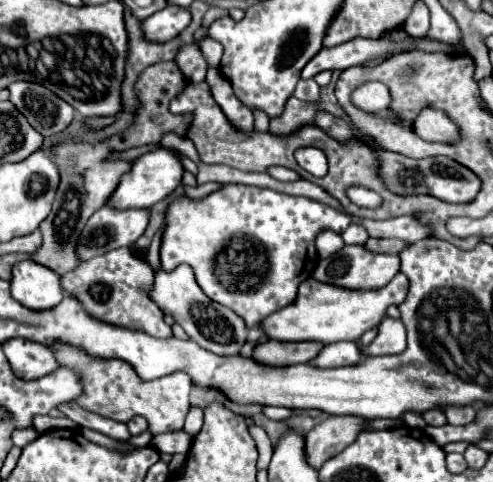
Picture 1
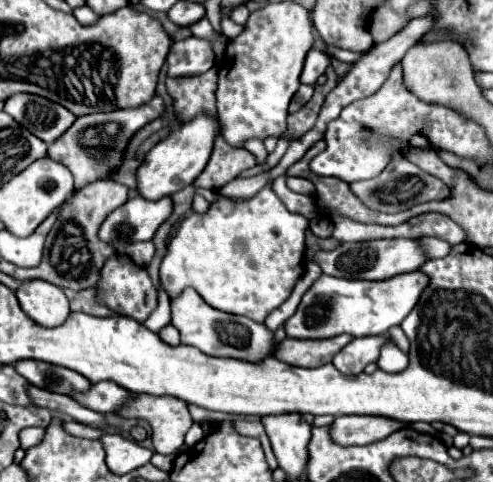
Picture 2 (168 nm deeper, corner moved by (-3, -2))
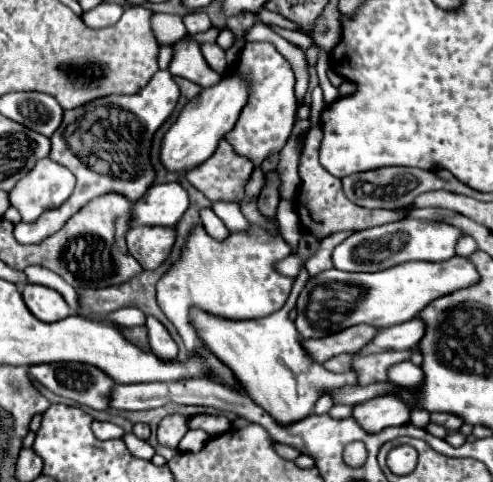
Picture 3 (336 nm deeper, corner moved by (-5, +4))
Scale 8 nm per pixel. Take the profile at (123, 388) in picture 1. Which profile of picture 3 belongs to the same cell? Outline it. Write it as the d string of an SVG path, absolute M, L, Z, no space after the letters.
M173 413L173 415L167 415L165 421L159 423L157 427L157 441L169 449L177 449L179 447L179 441L183 439L183 435L189 431L187 427L187 417L181 415L181 413Z

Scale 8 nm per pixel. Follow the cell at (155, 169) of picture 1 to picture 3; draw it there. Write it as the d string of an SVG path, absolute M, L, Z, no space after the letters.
M223 75L219 85L203 89L195 99L191 99L179 113L177 121L169 127L161 141L159 161L167 171L187 173L207 161L217 149L219 141L229 133L247 101L247 83L237 75Z

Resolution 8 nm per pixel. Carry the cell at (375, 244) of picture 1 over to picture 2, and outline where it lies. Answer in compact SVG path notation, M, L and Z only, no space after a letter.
M423 237L421 245L431 259L433 257L445 257L451 251L451 245L447 241L441 241L441 239L435 239L435 237Z

